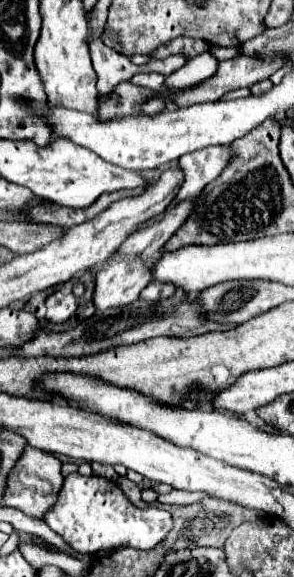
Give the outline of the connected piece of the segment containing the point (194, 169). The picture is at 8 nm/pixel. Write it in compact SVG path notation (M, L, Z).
M207 147L205 151L193 151L193 155L183 155L179 159L179 165L185 171L185 181L181 185L181 191L177 199L171 203L177 205L181 199L189 199L205 189L207 183L217 179L231 157L231 147Z

